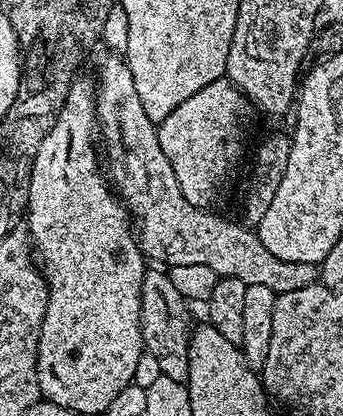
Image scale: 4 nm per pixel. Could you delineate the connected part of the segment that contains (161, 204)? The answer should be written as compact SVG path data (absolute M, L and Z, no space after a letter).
M111 54L108 58L100 60L99 75L93 78L93 85L95 121L97 134L101 139L101 154L105 159L105 174L119 201L127 208L134 233L137 235L139 249L150 261L151 258L155 261L152 263L162 264L167 268L181 264L205 264L213 268L215 274L225 278L236 278L246 286L265 284L265 288L274 290L276 295L305 288L316 281L316 263L279 260L277 256L273 256L273 252L269 252L269 248L265 248L265 244L261 244L258 233L254 229L238 221L235 223L227 218L218 218L217 215L210 214L212 212L210 209L189 204L189 200L181 196L177 176L173 176L173 164L169 164L169 156L161 152L161 140L156 123L151 122L149 116L145 116L141 96L137 96L137 87L133 84L133 72L129 72L126 61L120 55L118 58L117 55Z

